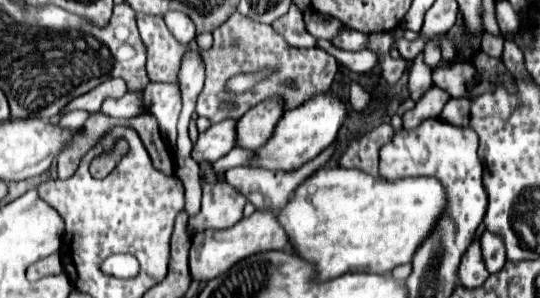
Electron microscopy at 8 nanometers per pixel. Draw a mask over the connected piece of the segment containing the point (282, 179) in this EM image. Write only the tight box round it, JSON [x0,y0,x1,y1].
[226,143,338,209]

